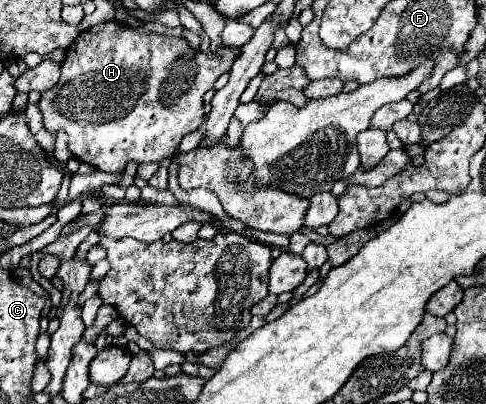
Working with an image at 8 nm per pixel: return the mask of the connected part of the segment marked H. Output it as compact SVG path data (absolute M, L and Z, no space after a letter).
M114 20L102 22L84 30L72 42L66 50L58 84L42 92L38 106L44 114L44 128L50 132L66 130L70 152L80 162L88 162L104 172L124 172L128 162L160 162L162 158L174 156L180 140L204 122L204 94L214 88L214 82L222 74L230 72L238 56L238 48L220 46L216 52L202 52L190 48L184 38L142 32Z

